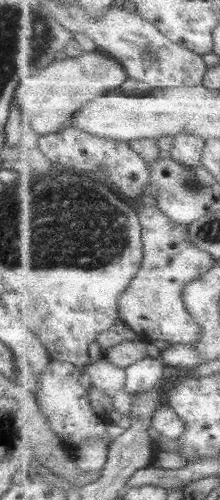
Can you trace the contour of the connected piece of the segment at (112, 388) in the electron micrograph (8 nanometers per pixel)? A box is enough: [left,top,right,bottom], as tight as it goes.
[85,358,127,397]

